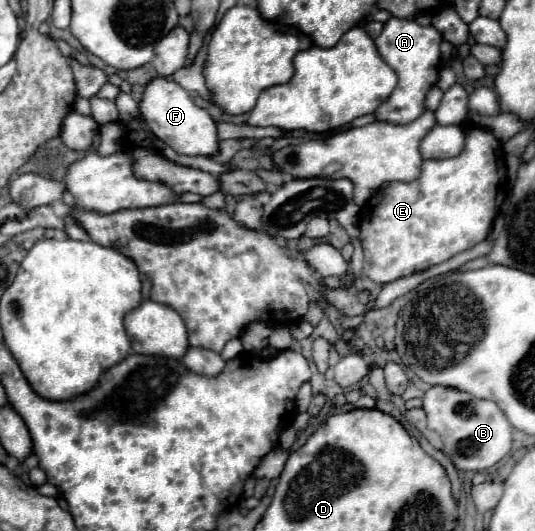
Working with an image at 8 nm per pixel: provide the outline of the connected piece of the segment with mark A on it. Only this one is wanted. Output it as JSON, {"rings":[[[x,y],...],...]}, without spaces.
{"rings":[[[395,16],[385,22],[381,36],[375,38],[375,46],[381,58],[395,70],[399,82],[397,82],[397,88],[391,92],[391,96],[375,110],[377,120],[389,122],[389,124],[407,124],[425,112],[425,96],[439,78],[441,42],[443,38],[433,26],[421,26],[415,20],[405,20]]]}

